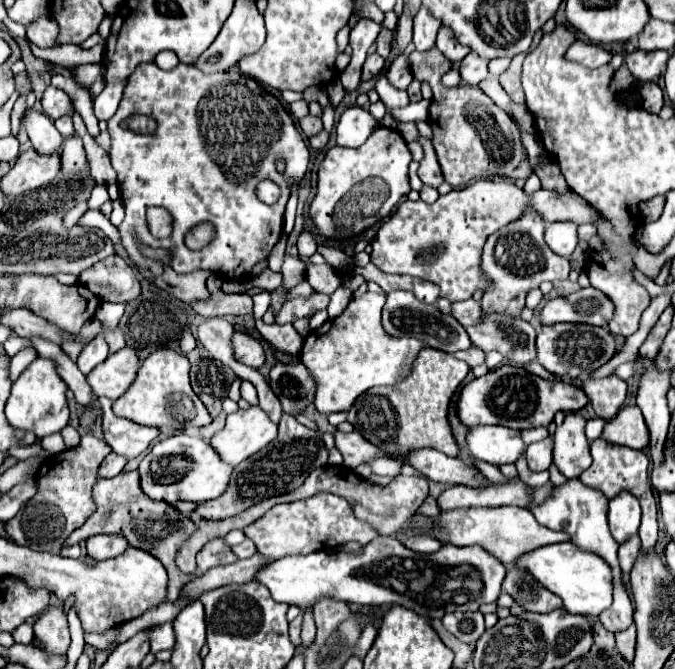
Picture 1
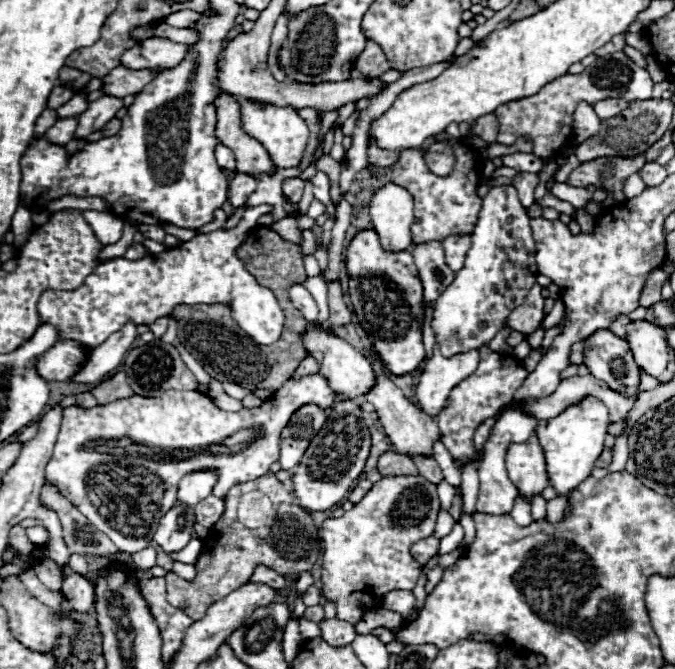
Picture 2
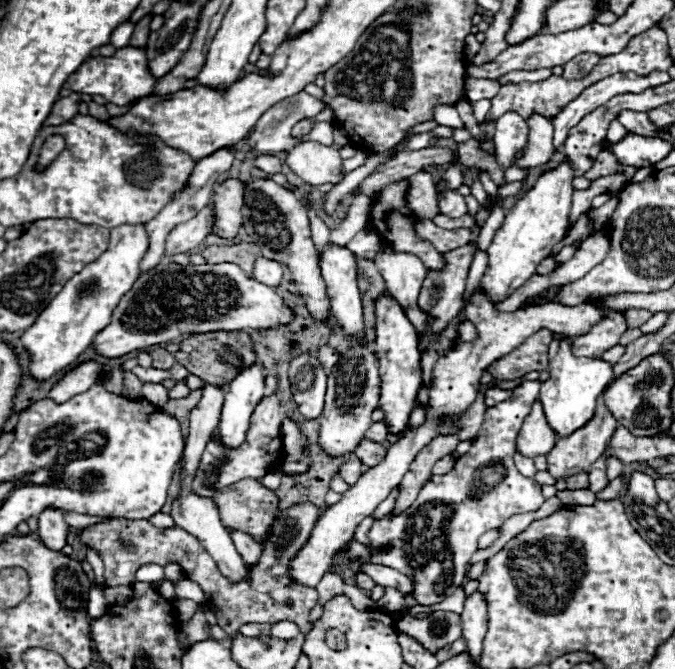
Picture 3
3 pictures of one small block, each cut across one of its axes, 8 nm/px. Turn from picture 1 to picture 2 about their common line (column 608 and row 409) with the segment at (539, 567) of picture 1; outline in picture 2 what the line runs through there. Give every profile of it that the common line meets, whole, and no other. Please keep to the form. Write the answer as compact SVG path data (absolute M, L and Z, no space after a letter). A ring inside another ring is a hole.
M588 398L582 404L564 410L552 420L540 420L536 426L536 434L546 456L550 486L558 492L558 496L564 496L572 492L582 480L586 480L594 470L594 462L602 454L604 438L608 434L608 410L602 402Z

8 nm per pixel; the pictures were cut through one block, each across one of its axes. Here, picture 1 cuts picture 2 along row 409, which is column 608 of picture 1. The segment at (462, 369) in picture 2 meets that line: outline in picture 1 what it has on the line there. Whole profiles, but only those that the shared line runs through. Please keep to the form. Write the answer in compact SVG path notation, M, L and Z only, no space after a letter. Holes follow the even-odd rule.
M624 406L612 420L606 422L602 436L610 444L642 450L648 446L648 428L638 406Z

